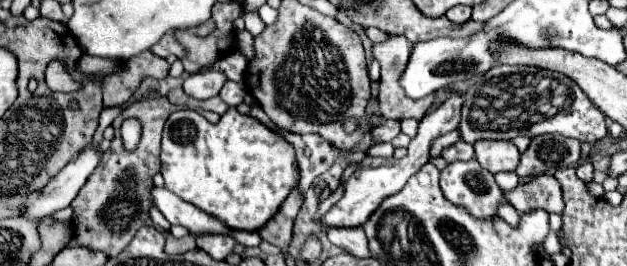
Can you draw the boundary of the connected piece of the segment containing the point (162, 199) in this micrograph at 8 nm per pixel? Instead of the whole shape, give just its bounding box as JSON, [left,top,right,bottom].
[153,188,231,234]

